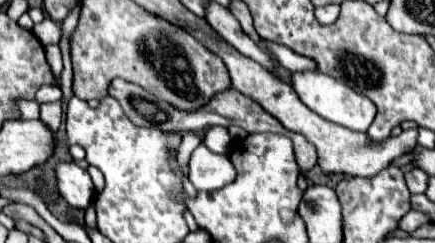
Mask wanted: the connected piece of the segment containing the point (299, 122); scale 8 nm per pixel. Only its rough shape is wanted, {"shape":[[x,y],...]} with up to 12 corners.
{"shape":[[189,31],[233,89],[315,145],[325,173],[373,177],[417,135],[373,141],[321,119],[291,85],[227,43]]}

